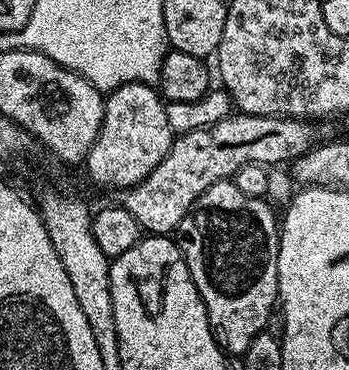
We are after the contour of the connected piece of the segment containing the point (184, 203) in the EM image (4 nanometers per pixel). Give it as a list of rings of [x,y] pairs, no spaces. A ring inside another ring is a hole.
[[[233,112],[207,128],[178,134],[156,168],[142,182],[120,195],[120,205],[135,216],[142,231],[153,236],[172,235],[183,216],[196,206],[199,196],[203,196],[211,184],[232,179],[243,164],[259,162],[264,167],[285,164],[308,152],[315,142],[309,126],[312,125],[308,121],[292,116]]]

